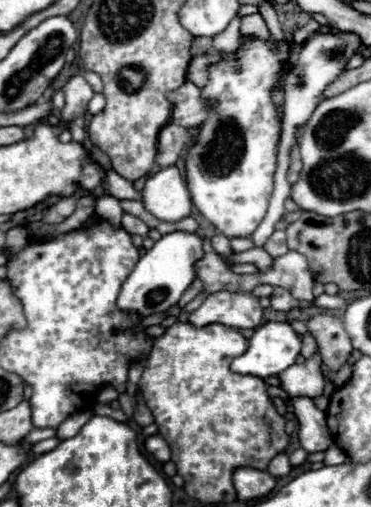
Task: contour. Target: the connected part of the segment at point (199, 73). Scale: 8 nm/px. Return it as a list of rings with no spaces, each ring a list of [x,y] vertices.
[[[206,53],[206,55],[200,55],[200,57],[194,57],[190,61],[190,67],[188,67],[188,79],[198,85],[198,87],[204,87],[206,81],[208,81],[208,73],[206,73],[206,67],[216,63],[220,59],[220,53]]]

